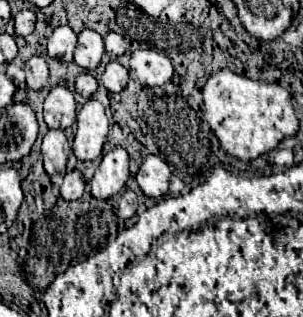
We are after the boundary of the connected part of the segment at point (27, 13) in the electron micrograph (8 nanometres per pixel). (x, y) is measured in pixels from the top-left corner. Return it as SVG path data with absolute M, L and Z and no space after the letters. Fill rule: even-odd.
M21 10L15 16L15 34L17 36L27 36L35 28L35 12L33 10Z

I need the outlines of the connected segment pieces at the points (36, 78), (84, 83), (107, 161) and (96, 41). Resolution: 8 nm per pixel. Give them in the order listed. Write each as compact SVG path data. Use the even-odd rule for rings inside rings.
M31 56L25 66L23 66L25 74L27 74L27 86L31 90L41 90L43 86L47 86L47 78L49 78L49 68L47 62L41 56Z
M83 72L83 74L79 74L77 80L75 80L75 88L77 88L77 92L79 92L85 100L95 94L97 86L99 86L99 84L97 84L97 78L95 78L91 72Z
M115 146L107 154L103 154L103 160L95 170L95 176L91 180L91 194L97 200L107 200L115 196L125 186L127 180L129 180L129 154L125 148Z
M83 30L79 34L79 42L75 48L75 64L79 64L81 68L87 70L95 70L101 62L105 54L105 46L103 46L103 38L99 32L95 30Z

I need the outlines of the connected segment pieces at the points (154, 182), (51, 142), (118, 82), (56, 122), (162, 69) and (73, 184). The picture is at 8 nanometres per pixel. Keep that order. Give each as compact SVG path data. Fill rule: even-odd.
M147 156L141 164L135 180L145 196L159 198L159 196L167 194L169 176L171 176L171 170L169 170L167 162L163 162L159 156Z
M49 130L43 136L41 154L43 154L43 164L45 164L45 170L49 176L65 172L65 164L71 154L71 146L69 146L63 130Z
M113 60L105 66L101 82L109 92L121 92L127 86L127 70L117 60Z
M55 86L45 98L45 122L63 130L75 122L75 98L65 86Z
M139 48L131 56L131 78L143 86L163 86L171 82L173 64L171 60L151 48Z
M75 168L73 172L67 172L65 178L63 178L63 184L61 184L61 196L65 200L79 200L85 192L85 180L83 180L83 174Z

